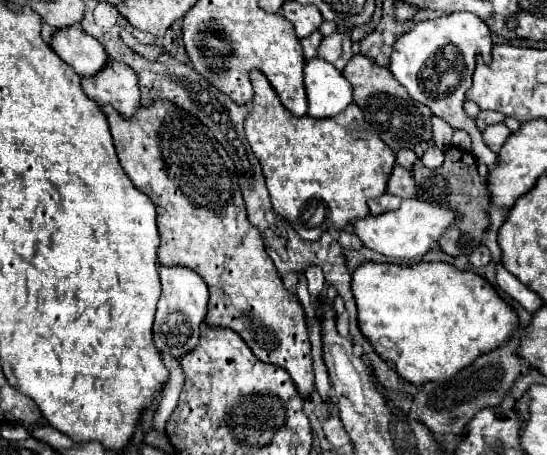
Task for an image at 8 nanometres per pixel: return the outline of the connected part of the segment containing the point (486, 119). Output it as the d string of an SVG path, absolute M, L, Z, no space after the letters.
M482 110L476 118L474 118L474 122L476 122L476 126L478 126L478 130L482 132L484 128L488 128L488 126L492 126L492 124L496 124L496 122L504 122L504 114L498 114L498 112L486 112L486 110Z

